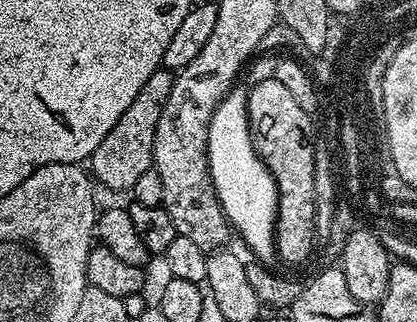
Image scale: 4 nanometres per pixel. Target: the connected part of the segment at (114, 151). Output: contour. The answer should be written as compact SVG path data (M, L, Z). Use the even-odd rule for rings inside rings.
M164 68L154 72L147 79L147 84L139 88L139 96L131 100L127 112L119 116L115 128L111 128L107 136L103 136L103 144L99 144L99 148L95 148L93 155L88 158L87 166L92 177L96 181L98 178L107 189L132 191L135 180L139 180L143 172L154 169L155 128L159 128L159 116L163 116L163 104L167 104L167 96L171 96L173 79L174 75Z

